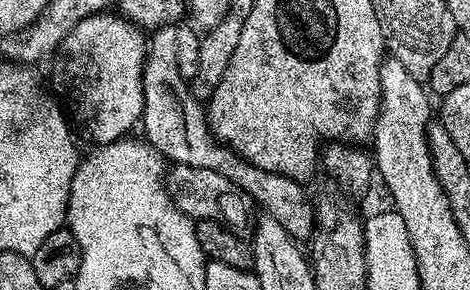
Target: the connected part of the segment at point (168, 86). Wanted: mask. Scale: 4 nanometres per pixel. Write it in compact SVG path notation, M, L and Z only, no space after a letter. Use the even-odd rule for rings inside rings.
M162 26L149 35L146 48L146 63L142 69L144 108L141 129L146 129L145 141L174 164L188 164L192 168L208 168L220 172L229 182L254 197L259 207L267 206L269 217L280 220L295 240L309 239L316 230L316 210L306 203L303 183L274 174L240 157L229 146L223 146L210 130L206 120L206 106L194 97L187 83L181 77L179 61L176 58L176 36L174 26Z

